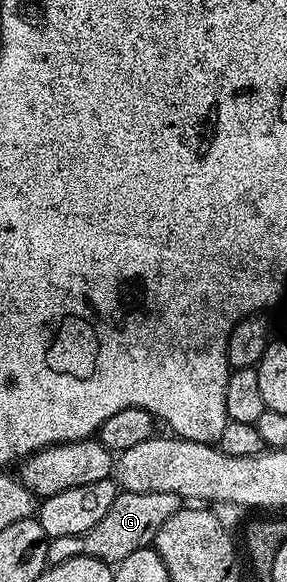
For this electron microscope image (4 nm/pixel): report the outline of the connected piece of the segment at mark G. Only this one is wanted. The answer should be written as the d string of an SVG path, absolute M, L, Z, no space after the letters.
M120 493L117 494L114 505L110 505L110 509L106 513L106 517L102 517L102 521L98 521L98 525L94 525L94 529L90 529L85 535L75 535L74 537L58 537L57 539L48 540L48 563L61 563L63 559L73 559L79 555L86 557L94 557L102 560L103 563L115 565L122 561L122 557L130 557L130 553L134 553L134 549L142 549L143 547L153 546L156 542L156 534L158 529L162 529L165 521L174 517L174 513L180 510L182 500L180 496L174 493Z

